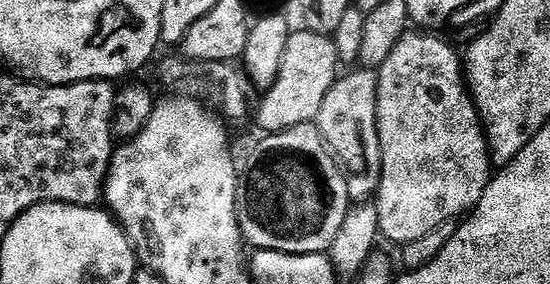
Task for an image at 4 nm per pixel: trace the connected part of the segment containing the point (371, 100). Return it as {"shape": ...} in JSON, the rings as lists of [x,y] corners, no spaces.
{"shape":[[[358,70],[348,76],[340,75],[329,90],[317,117],[319,133],[323,141],[339,161],[339,167],[347,178],[347,189],[352,201],[370,201],[379,190],[383,169],[383,155],[379,149],[377,134],[377,82],[378,75],[371,70]]]}

